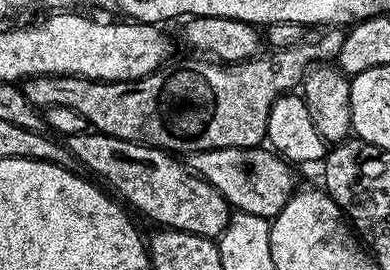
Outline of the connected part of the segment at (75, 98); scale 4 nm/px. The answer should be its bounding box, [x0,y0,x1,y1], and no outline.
[21,28,345,156]

